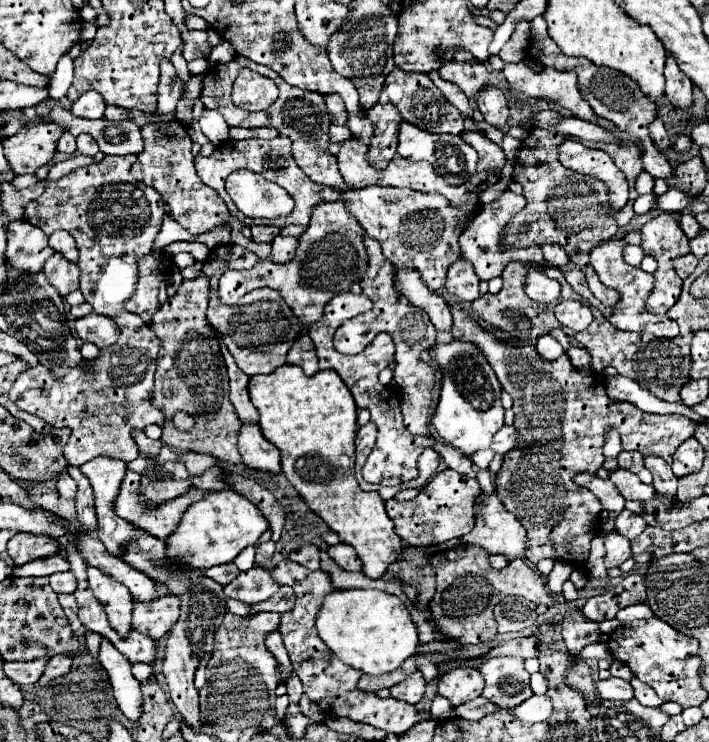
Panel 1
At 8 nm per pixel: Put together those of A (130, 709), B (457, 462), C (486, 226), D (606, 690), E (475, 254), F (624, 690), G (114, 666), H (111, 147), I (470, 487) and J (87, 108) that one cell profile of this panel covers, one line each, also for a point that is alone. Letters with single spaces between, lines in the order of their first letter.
A G
B
C E
D F
H
I
J

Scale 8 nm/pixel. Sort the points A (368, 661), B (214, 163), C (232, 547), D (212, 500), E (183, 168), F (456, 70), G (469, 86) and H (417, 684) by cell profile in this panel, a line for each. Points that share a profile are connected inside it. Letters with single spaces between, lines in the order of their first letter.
A
B
C D
E
F G
H

